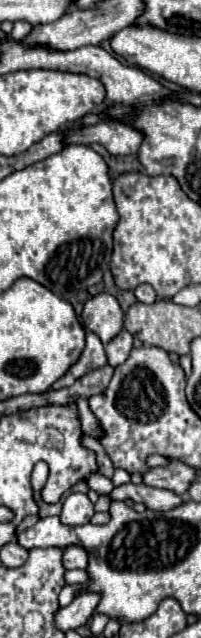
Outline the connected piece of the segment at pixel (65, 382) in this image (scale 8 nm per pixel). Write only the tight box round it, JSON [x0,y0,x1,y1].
[52,332,108,390]

